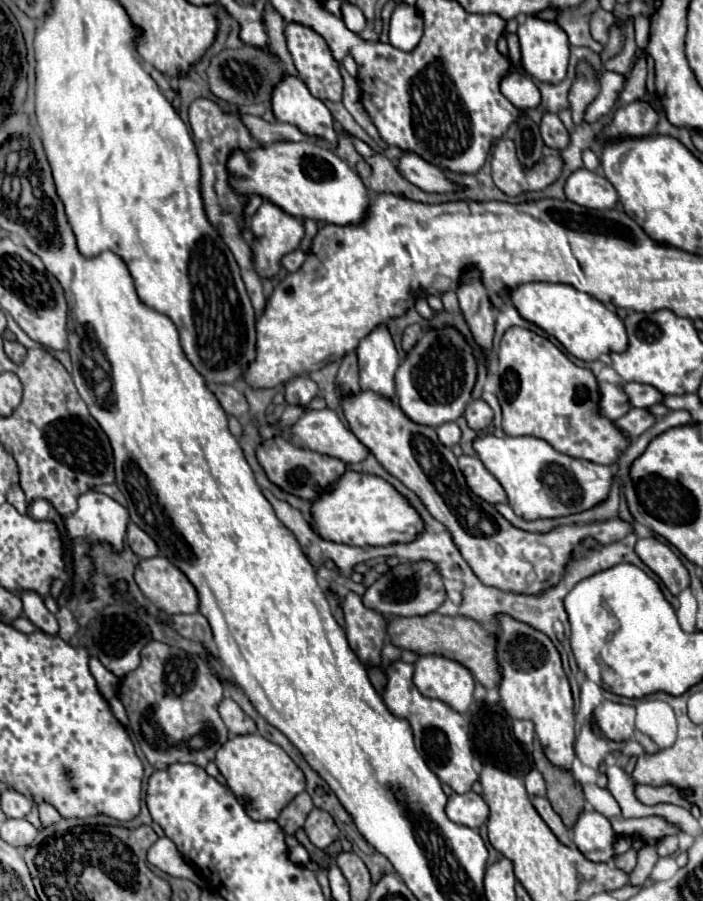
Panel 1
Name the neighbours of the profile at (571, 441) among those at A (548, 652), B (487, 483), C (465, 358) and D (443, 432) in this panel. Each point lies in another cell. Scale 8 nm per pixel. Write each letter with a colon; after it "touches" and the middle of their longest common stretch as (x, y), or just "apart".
A: apart
B: apart
C: apart
D: apart

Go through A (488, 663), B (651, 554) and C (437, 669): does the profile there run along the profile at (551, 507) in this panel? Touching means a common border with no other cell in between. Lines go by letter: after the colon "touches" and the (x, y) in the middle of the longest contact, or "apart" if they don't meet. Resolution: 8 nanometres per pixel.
A: apart
B: apart
C: apart

